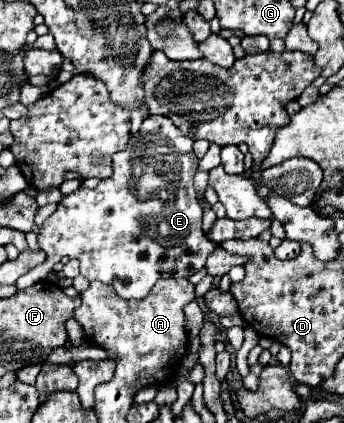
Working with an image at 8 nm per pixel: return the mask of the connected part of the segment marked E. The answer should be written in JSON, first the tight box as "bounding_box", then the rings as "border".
{"bounding_box":[17,116,215,300],"border":[[[147,116],[147,118],[143,120],[141,130],[137,132],[135,140],[129,140],[125,150],[113,154],[113,174],[111,174],[109,178],[101,180],[101,182],[97,184],[97,188],[93,188],[93,190],[81,186],[81,188],[77,188],[75,192],[71,192],[69,196],[65,196],[65,198],[59,202],[57,210],[43,222],[43,226],[39,228],[37,242],[39,242],[39,248],[45,250],[47,260],[45,260],[41,266],[33,268],[29,274],[21,276],[21,278],[17,280],[17,288],[21,290],[21,288],[33,286],[35,282],[47,278],[47,274],[51,272],[53,264],[57,264],[63,256],[77,258],[77,260],[81,262],[81,274],[83,274],[87,280],[99,280],[99,282],[111,284],[111,286],[117,290],[117,294],[119,294],[121,298],[129,298],[129,300],[131,300],[131,298],[135,298],[135,300],[145,298],[145,294],[151,292],[153,284],[155,284],[159,278],[179,278],[179,276],[181,276],[181,278],[187,278],[187,276],[191,276],[195,270],[201,270],[201,268],[205,266],[207,256],[215,250],[215,244],[213,244],[213,242],[203,234],[203,230],[201,230],[201,216],[203,216],[203,210],[201,210],[199,200],[197,200],[195,190],[193,190],[193,176],[195,176],[195,172],[197,172],[197,164],[199,164],[199,160],[197,160],[197,156],[193,154],[193,140],[191,140],[191,138],[185,138],[183,132],[181,132],[169,118],[165,118],[165,116]]]}

